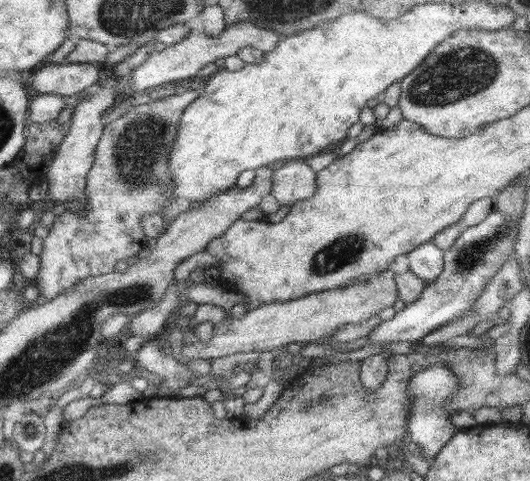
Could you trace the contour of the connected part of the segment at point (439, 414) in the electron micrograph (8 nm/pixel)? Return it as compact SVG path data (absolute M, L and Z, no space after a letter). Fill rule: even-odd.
M443 364L429 366L411 378L409 391L411 391L411 414L407 422L408 440L423 449L428 458L434 459L457 432L452 423L452 415L447 414L443 408L445 399L449 399L457 391L457 376L451 368Z

